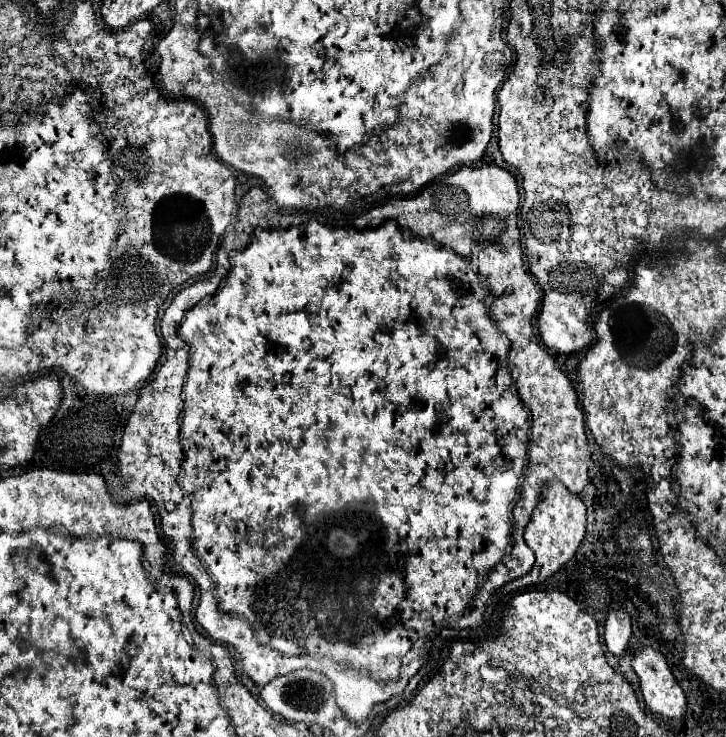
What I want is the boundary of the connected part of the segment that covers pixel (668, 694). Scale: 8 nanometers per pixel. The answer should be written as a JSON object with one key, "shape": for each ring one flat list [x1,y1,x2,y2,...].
{"shape":[[638,649,632,661,632,669,640,679,640,689,646,707,660,715,662,719,684,719,686,715,686,695,676,683,666,659,650,649]]}

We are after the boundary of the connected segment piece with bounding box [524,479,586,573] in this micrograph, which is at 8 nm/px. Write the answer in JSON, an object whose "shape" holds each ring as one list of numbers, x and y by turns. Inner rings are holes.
{"shape":[[558,479,550,481,526,527,526,533,524,533,526,543,554,543,554,573,556,573,564,563,568,563,574,557,580,541,584,539,584,533,586,533,584,503,580,501,578,495,570,493]]}

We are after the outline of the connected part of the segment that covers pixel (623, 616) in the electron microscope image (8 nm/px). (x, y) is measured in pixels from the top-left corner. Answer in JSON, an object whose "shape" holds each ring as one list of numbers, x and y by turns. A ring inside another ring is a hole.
{"shape":[[614,607,608,617,606,617,606,623,604,623,604,641,606,641,606,647,612,655,622,655,628,647,628,641,632,637,632,625,630,625,630,615,620,609,620,607]]}

